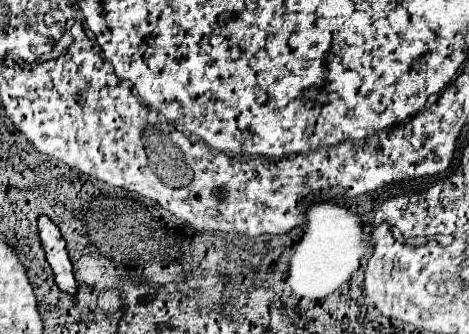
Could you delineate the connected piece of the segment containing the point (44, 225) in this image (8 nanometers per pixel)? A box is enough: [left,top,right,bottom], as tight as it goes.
[38,215,78,297]

